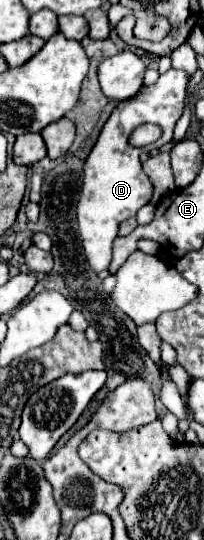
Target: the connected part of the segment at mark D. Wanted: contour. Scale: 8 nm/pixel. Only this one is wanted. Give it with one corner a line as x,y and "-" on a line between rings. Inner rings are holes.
168,69
158,77
154,85
142,87
134,97
128,101
120,101
118,107
112,111
110,119
100,131
100,137
90,151
86,163
84,163
84,181
82,181
82,195
76,207
78,213
78,225
80,225
80,237
84,245
84,255
92,271
100,273
108,269
112,259
112,243
118,237
118,225
134,217
136,211
146,205
152,199
152,183
140,171
140,153
158,149
172,141
176,121
182,115
184,109
184,97
186,97
186,85
188,85
188,73
182,69
-
142,123
156,123
162,127
162,137
148,145
148,147
132,147
128,143
130,133
142,125

